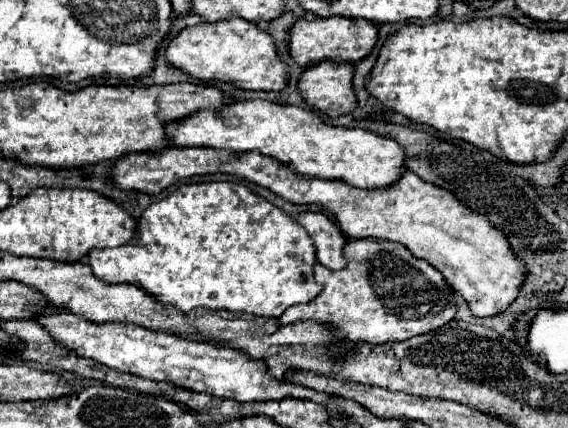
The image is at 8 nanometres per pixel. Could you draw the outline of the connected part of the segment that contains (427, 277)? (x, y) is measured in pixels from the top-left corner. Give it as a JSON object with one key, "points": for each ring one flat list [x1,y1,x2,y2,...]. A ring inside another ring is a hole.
{"points":[[361,238,361,240,347,240,343,248,343,256,347,266,343,270,329,270,321,264,315,264,315,280,323,286,321,294,307,304,291,306,279,318,281,324,293,324,297,320,315,320,333,328,331,332,341,338,343,342,353,344,385,344,391,340,403,342,417,334,431,332,441,324,447,324,455,316,455,302,451,300,449,284,445,282,443,274,433,270,425,260,415,258,403,244,397,242,383,242,375,238]]}

